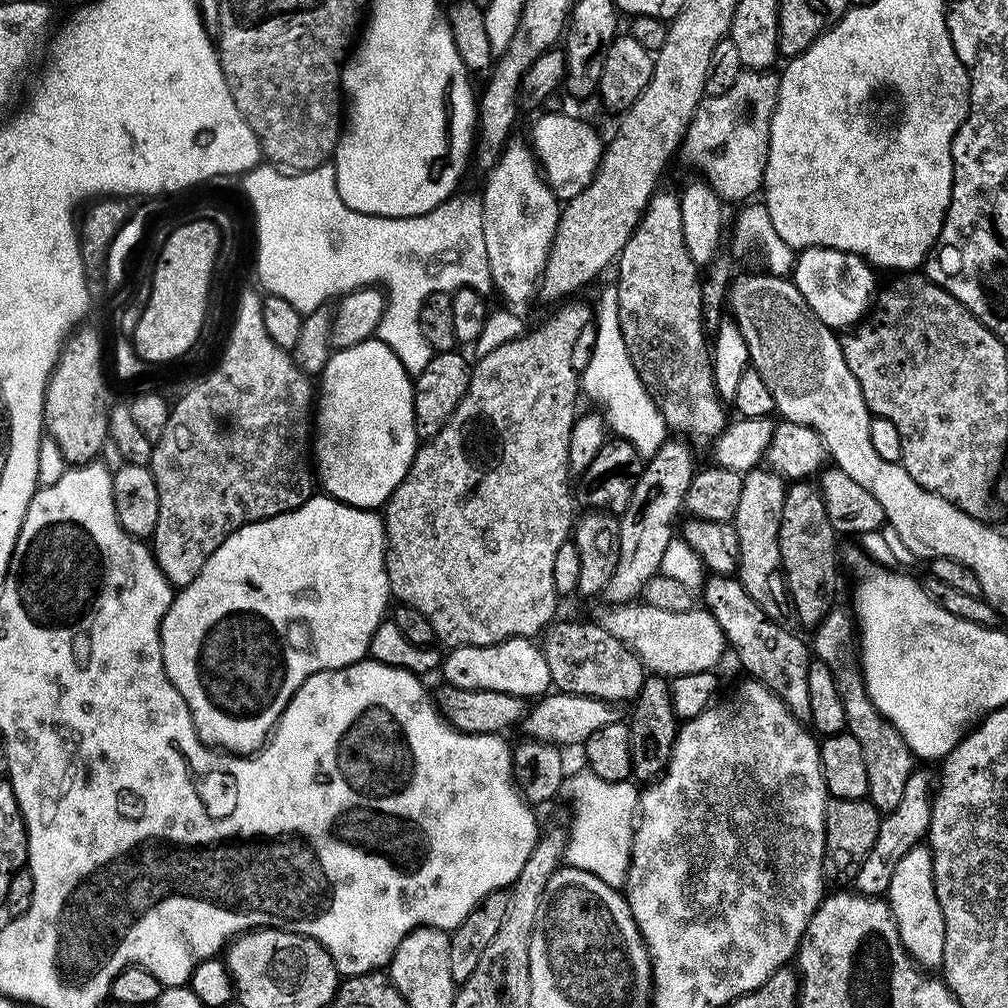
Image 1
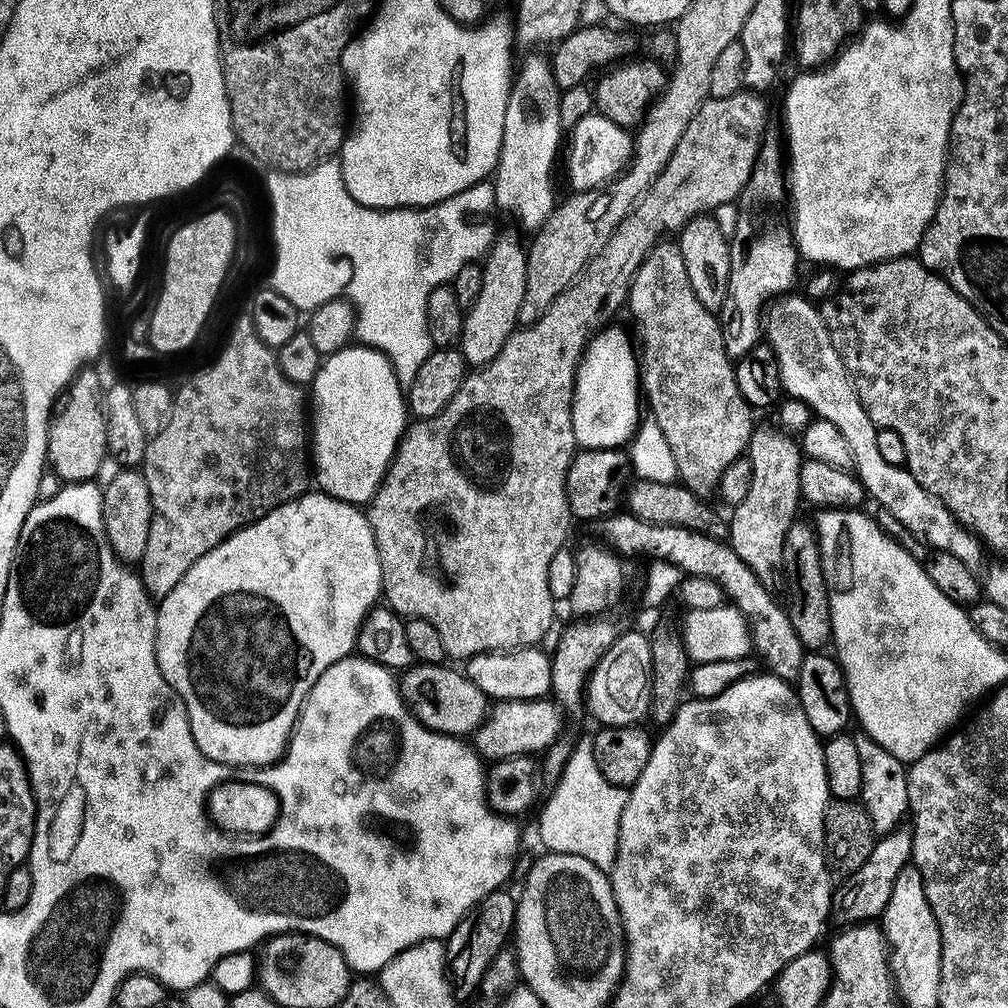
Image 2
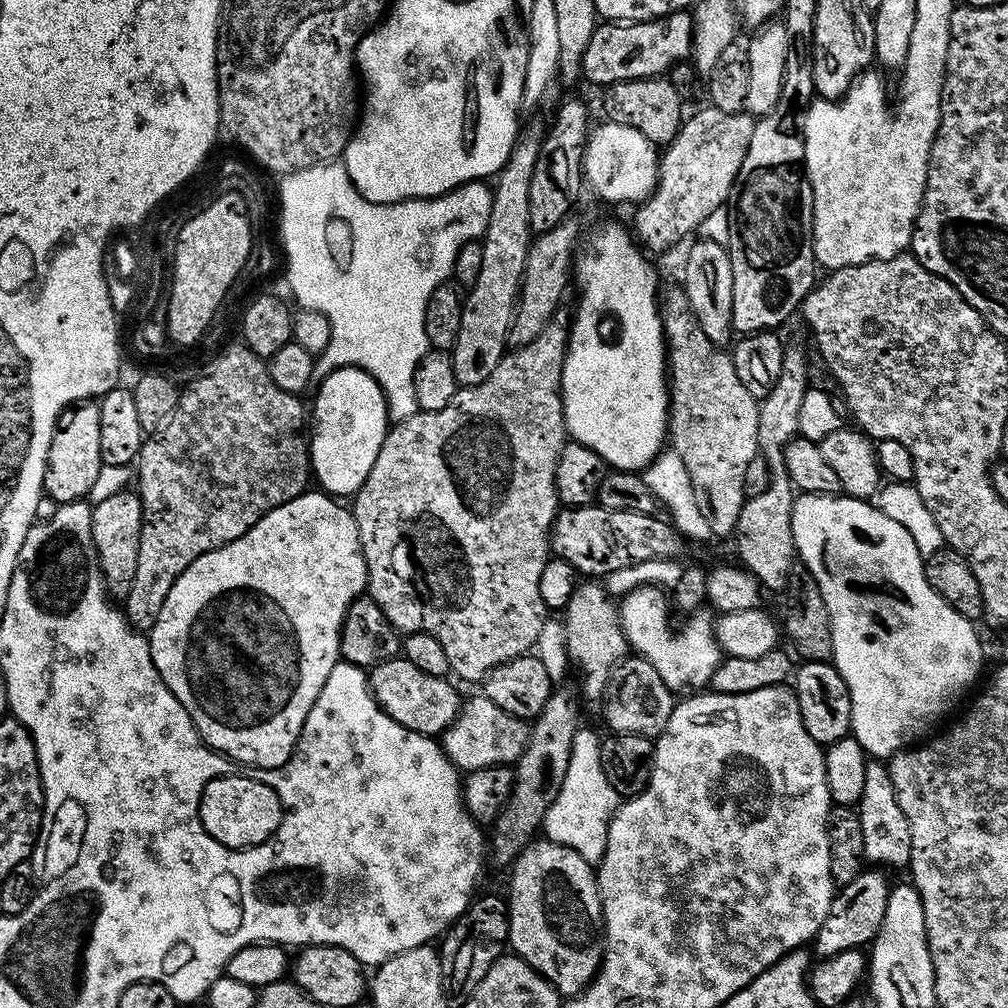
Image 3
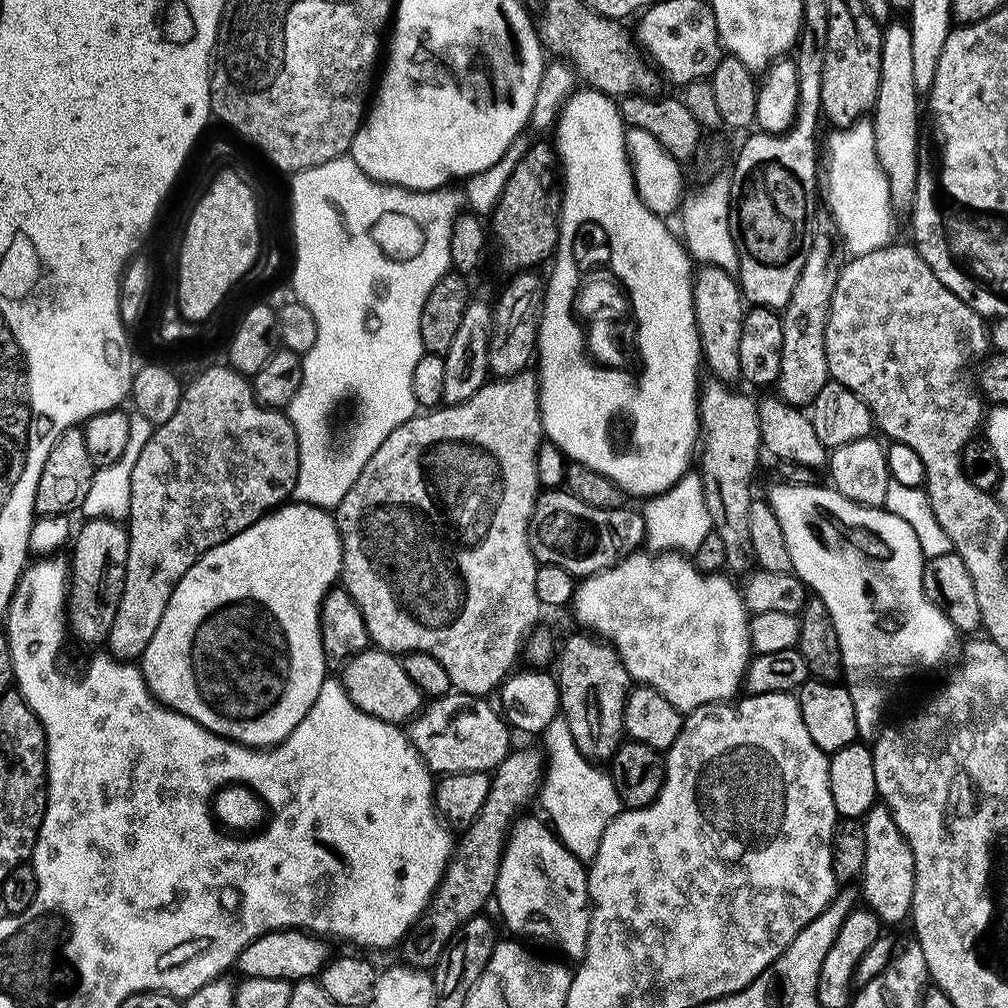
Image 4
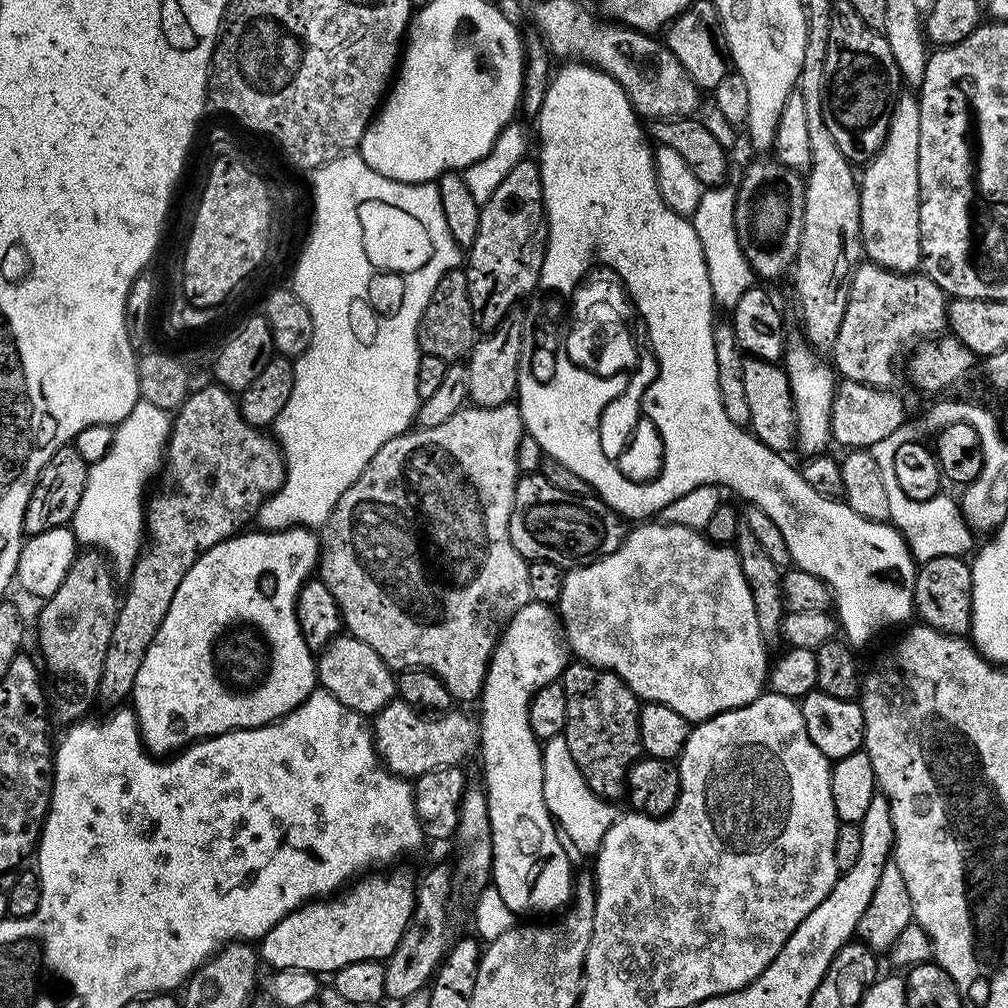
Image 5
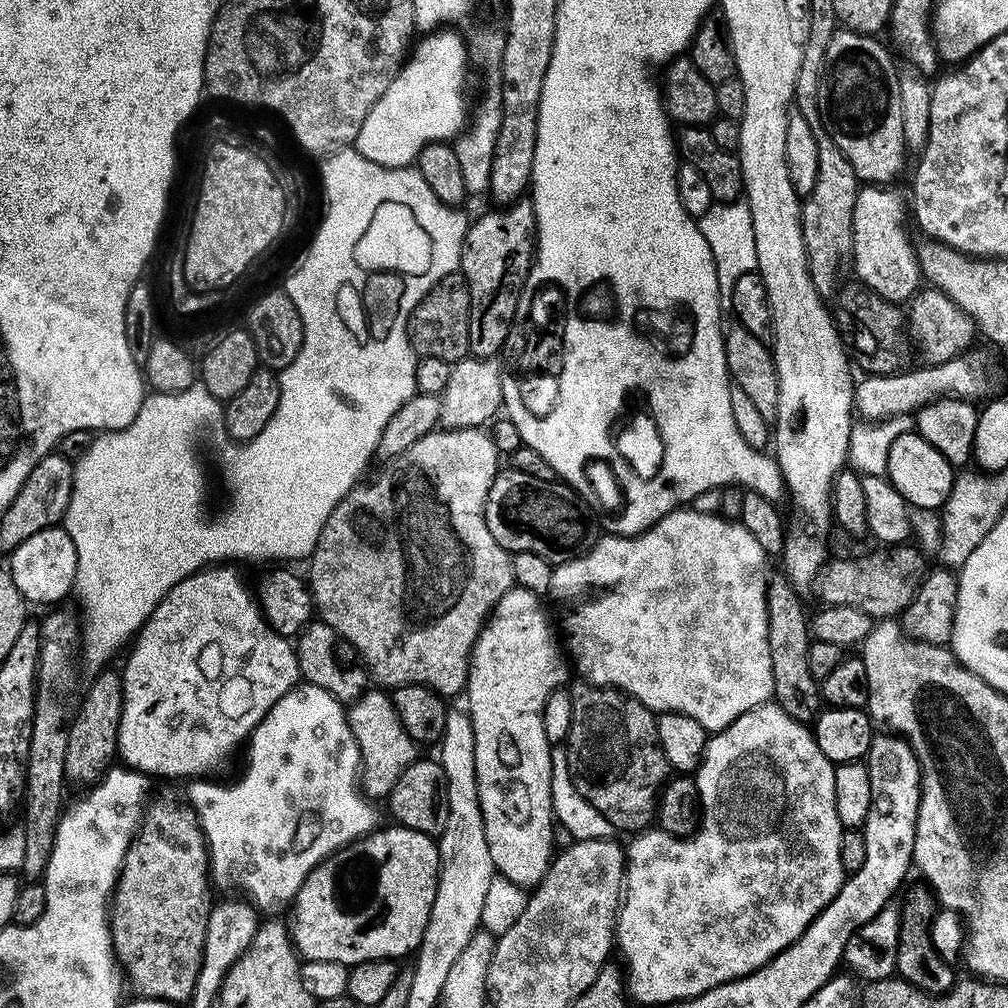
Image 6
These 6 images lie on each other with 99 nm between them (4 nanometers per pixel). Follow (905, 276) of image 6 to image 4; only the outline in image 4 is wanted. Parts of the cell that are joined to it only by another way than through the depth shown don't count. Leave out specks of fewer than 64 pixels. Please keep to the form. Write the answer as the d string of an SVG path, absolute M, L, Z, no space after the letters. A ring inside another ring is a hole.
M893 19L883 25L882 66L876 107L870 116L874 130L874 150L888 179L893 205L911 205L916 197L916 165L922 144L922 110L918 108L918 89L914 82L914 42L907 23Z

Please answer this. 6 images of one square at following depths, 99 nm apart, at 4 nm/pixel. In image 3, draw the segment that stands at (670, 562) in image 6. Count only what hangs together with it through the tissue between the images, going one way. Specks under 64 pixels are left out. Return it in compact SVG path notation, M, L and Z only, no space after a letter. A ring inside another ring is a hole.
M643 586L634 589L619 601L620 625L628 639L628 647L633 653L650 662L662 682L673 693L684 694L689 690L704 690L711 685L712 674L722 659L722 649L716 640L716 626L711 611L697 610L677 632L672 632L668 621L670 600L665 589L660 586Z

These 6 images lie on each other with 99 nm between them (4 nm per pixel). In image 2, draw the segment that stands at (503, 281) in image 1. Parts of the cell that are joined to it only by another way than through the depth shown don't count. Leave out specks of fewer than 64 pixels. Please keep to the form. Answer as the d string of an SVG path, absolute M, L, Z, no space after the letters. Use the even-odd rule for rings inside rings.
M547 55L530 56L519 65L514 76L512 93L506 102L506 122L502 122L502 146L498 162L491 181L496 199L496 208L506 215L513 216L524 228L537 230L550 218L558 203L556 188L552 185L552 167L556 164L556 155L562 152L562 121L560 119L560 93L562 89L554 82L552 61Z

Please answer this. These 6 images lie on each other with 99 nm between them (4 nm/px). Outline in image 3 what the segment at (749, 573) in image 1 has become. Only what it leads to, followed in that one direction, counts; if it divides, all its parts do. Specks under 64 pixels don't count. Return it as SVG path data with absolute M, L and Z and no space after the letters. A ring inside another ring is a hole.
M785 347L784 361L782 362L782 374L778 374L778 382L774 382L774 390L766 394L759 401L760 413L758 414L758 446L759 453L771 461L772 480L763 490L762 494L754 494L747 497L742 506L742 514L738 514L734 541L736 540L736 552L740 555L739 563L747 568L752 577L760 583L763 589L772 592L783 593L788 587L790 570L797 563L798 557L794 546L794 534L792 533L792 501L794 489L792 481L788 479L788 471L784 465L784 448L797 439L799 433L799 411L802 405L803 395L810 387L808 381L808 356L800 348Z

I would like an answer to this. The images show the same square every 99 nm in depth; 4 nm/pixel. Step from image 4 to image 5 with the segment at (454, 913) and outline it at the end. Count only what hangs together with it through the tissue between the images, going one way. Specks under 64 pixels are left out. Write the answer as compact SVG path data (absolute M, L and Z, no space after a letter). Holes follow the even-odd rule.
M432 868L429 870L428 874L425 876L424 881L421 879L418 884L418 895L416 897L416 912L412 916L412 922L408 925L408 930L404 937L402 938L402 942L398 944L396 949L394 950L394 954L389 956L386 963L384 964L384 969L386 970L386 986L384 987L384 995L390 1001L396 1000L396 1002L403 1002L406 999L410 999L415 997L417 994L423 993L425 991L426 985L435 977L437 969L440 967L442 961L444 960L446 953L450 948L450 940L447 940L444 937L444 931L448 928L448 872L444 868Z

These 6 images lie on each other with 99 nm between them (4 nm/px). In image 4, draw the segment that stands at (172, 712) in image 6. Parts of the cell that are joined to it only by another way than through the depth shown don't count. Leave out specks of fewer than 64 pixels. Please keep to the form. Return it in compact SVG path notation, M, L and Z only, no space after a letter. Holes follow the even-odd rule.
M288 502L267 513L258 522L254 522L246 530L234 534L226 542L214 546L178 582L174 594L170 594L170 606L166 606L166 614L162 614L162 622L158 622L158 630L154 630L154 638L150 638L150 646L146 646L142 657L144 680L152 695L166 708L173 708L186 718L198 722L215 736L226 740L234 740L237 744L245 744L248 748L270 748L287 738L306 718L310 706L318 698L322 690L330 661L324 654L324 643L320 633L320 607L326 598L328 589L340 580L340 571L344 565L342 554L342 538L336 525L335 515L327 508L319 508L313 504Z

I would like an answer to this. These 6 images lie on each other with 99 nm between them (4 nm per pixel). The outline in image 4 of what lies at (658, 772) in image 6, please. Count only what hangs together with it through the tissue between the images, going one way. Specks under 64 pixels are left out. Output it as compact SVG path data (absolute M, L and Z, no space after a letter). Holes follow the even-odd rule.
M576 630L573 636L565 638L561 648L559 645L558 655L554 660L555 664L556 684L560 687L560 711L570 726L570 734L574 734L574 746L578 746L578 750L582 750L584 757L590 761L611 761L612 755L626 740L624 703L630 691L630 677L622 658L608 641L601 640L599 636L589 634L587 631Z

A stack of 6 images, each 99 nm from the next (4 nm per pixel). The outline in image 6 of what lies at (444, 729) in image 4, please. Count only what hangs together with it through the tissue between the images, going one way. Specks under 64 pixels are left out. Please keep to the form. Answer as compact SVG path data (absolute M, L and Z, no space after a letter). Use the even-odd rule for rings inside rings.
M366 690L357 699L352 701L347 709L348 725L358 742L360 751L360 767L362 773L362 792L365 797L387 797L391 792L394 782L418 758L418 745L415 740L406 734L402 722L392 705L391 695L387 691L372 692Z

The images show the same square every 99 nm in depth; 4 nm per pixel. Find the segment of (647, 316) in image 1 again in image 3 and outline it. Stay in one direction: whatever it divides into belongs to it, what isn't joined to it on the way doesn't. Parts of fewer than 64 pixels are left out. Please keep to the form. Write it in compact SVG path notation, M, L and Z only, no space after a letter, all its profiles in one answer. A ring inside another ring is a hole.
M676 286L668 292L668 304L666 300L666 319L664 321L664 339L666 341L666 375L670 381L668 385L668 434L667 439L670 441L670 448L677 452L678 457L682 458L682 463L686 466L686 472L690 476L690 484L693 486L694 499L698 504L699 513L706 518L706 523L713 537L728 536L731 537L736 531L736 523L738 522L738 514L742 514L742 506L746 499L744 487L746 486L746 470L749 469L749 463L760 451L758 446L758 414L760 413L760 405L757 397L750 394L750 390L746 390L746 386L742 386L742 382L738 379L738 370L734 370L734 362L731 355L721 345L715 344L706 336L705 331L699 326L698 320L691 312L690 302L687 301L687 295L684 293L683 287Z

